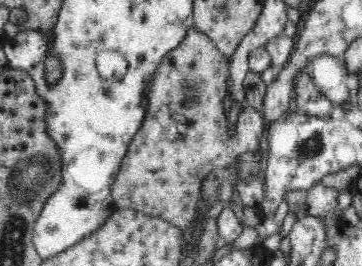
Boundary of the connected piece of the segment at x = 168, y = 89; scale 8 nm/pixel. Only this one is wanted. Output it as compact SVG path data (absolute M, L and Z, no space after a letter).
M192 26L175 49L169 51L160 61L153 74L151 87L147 87L147 106L144 109L143 125L130 141L123 157L119 173L111 186L114 207L141 210L145 214L165 218L173 222L183 232L191 222L200 197L200 187L206 175L216 167L229 167L237 155L245 151L257 151L264 145L265 120L259 111L241 113L237 121L237 131L231 137L227 131L227 119L223 113L223 97L227 93L230 77L229 58L218 50L218 46L202 30Z

